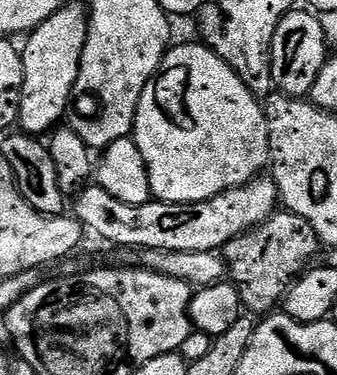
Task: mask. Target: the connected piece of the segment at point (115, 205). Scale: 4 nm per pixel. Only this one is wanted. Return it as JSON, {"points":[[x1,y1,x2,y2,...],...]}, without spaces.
{"points":[[257,177,234,189,226,189,206,201,197,203,161,203,149,201,142,205,126,205,118,197,110,197,106,189,89,185,74,196,74,217,81,227,100,239,123,249,219,252,243,231,266,222,278,210,276,182,270,177]]}

